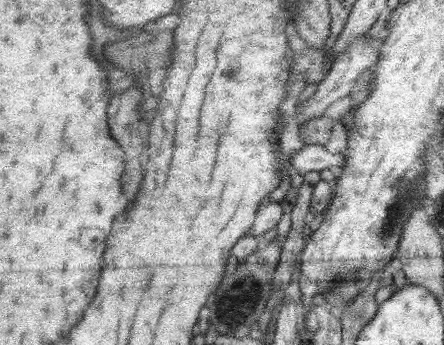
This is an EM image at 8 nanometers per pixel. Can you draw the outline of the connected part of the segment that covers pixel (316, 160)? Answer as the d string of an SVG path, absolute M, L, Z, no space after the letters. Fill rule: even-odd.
M313 144L304 147L290 160L297 171L304 178L312 172L322 172L332 166L344 167L344 154L334 153L323 144Z

